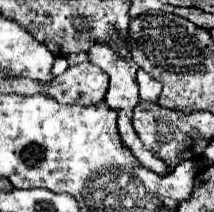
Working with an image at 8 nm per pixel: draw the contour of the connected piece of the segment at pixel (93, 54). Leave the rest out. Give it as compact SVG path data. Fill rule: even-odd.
M94 43L94 47L90 47L88 51L88 61L92 65L98 65L102 71L108 73L110 77L110 87L106 91L106 105L114 111L118 111L118 133L122 137L122 143L132 151L132 155L142 163L142 167L158 173L158 175L168 175L170 173L170 167L166 167L166 163L162 163L162 159L158 159L156 155L152 155L152 151L146 151L146 147L142 145L142 141L138 139L134 127L132 127L132 109L138 105L138 83L136 83L136 71L138 71L138 65L132 61L132 59L126 59L126 57L120 57L116 51L112 51L106 43Z

